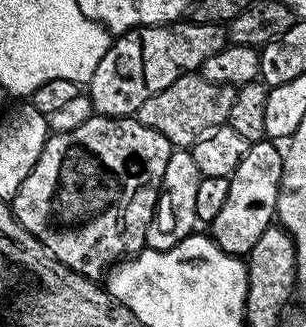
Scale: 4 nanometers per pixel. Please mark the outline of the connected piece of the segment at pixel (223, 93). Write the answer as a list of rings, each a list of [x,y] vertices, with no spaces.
[[[198,72],[186,73],[165,87],[165,91],[152,93],[149,99],[145,99],[145,103],[141,103],[137,119],[145,127],[153,127],[153,131],[165,135],[172,146],[190,147],[203,134],[227,124],[229,107],[233,107],[234,98],[235,89],[232,86],[209,83]]]

